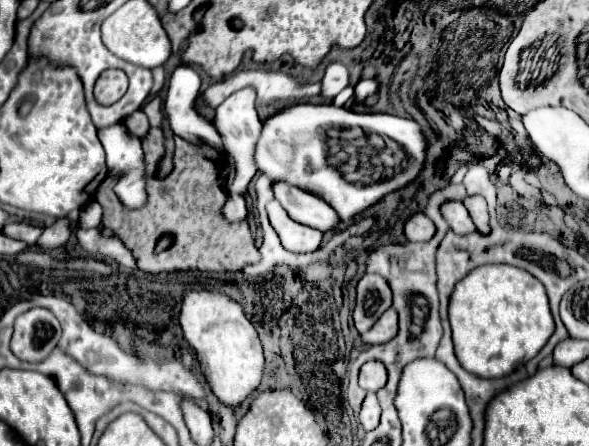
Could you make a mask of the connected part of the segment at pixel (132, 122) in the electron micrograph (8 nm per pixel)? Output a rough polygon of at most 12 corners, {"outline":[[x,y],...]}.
{"outline":[[141,110],[124,120],[129,132],[139,138],[150,129]]}

